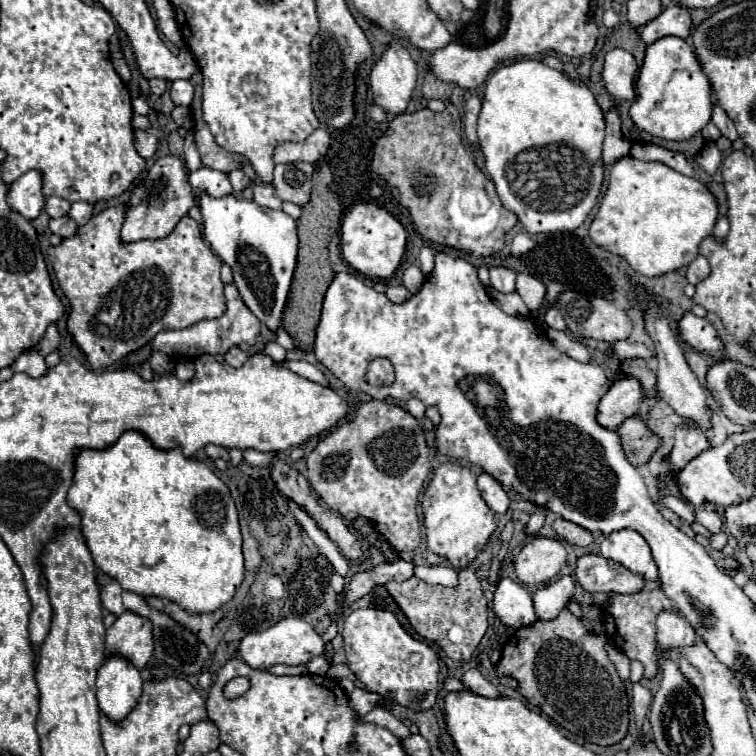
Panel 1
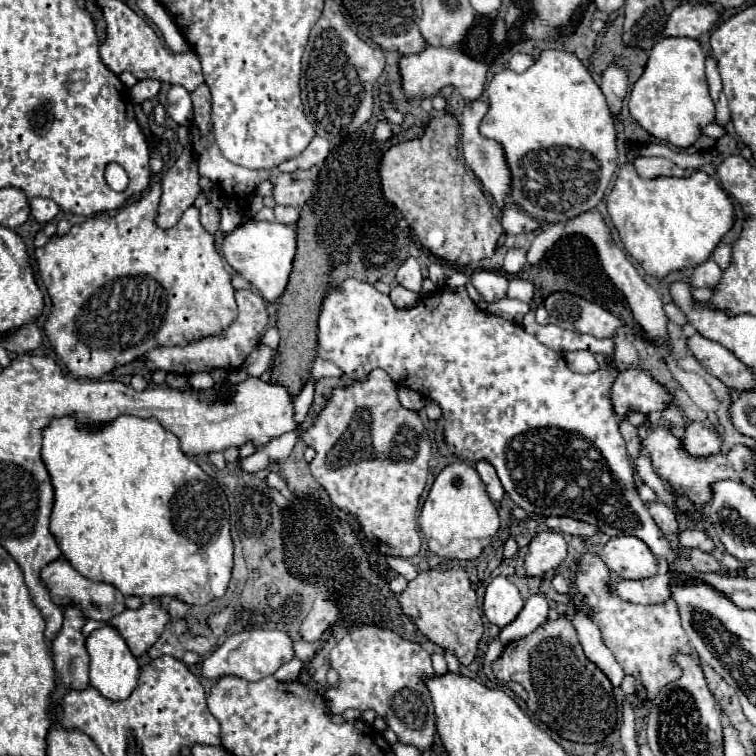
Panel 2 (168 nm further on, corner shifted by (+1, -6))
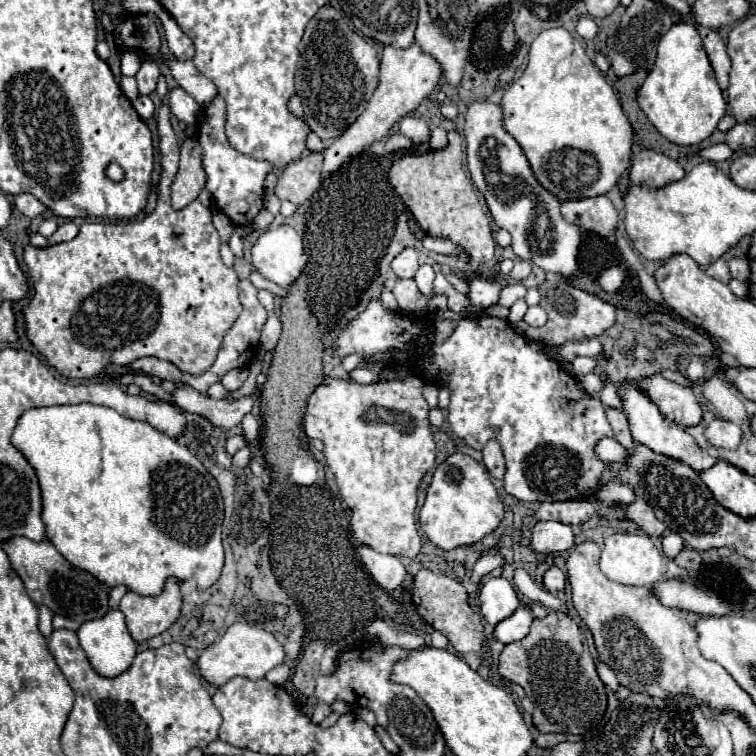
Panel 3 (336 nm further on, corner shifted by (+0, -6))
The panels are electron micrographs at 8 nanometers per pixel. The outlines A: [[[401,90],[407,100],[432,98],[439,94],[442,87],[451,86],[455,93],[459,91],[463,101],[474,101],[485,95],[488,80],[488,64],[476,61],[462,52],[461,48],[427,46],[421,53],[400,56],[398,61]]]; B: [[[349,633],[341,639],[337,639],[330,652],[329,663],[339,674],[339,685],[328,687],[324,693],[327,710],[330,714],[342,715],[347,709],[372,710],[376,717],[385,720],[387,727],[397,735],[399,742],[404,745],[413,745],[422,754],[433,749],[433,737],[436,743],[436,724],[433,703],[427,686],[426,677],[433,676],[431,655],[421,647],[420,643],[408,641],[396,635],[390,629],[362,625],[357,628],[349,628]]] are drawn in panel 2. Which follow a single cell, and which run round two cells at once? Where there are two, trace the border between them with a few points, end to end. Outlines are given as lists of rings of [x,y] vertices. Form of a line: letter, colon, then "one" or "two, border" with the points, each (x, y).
A: one
B: one

